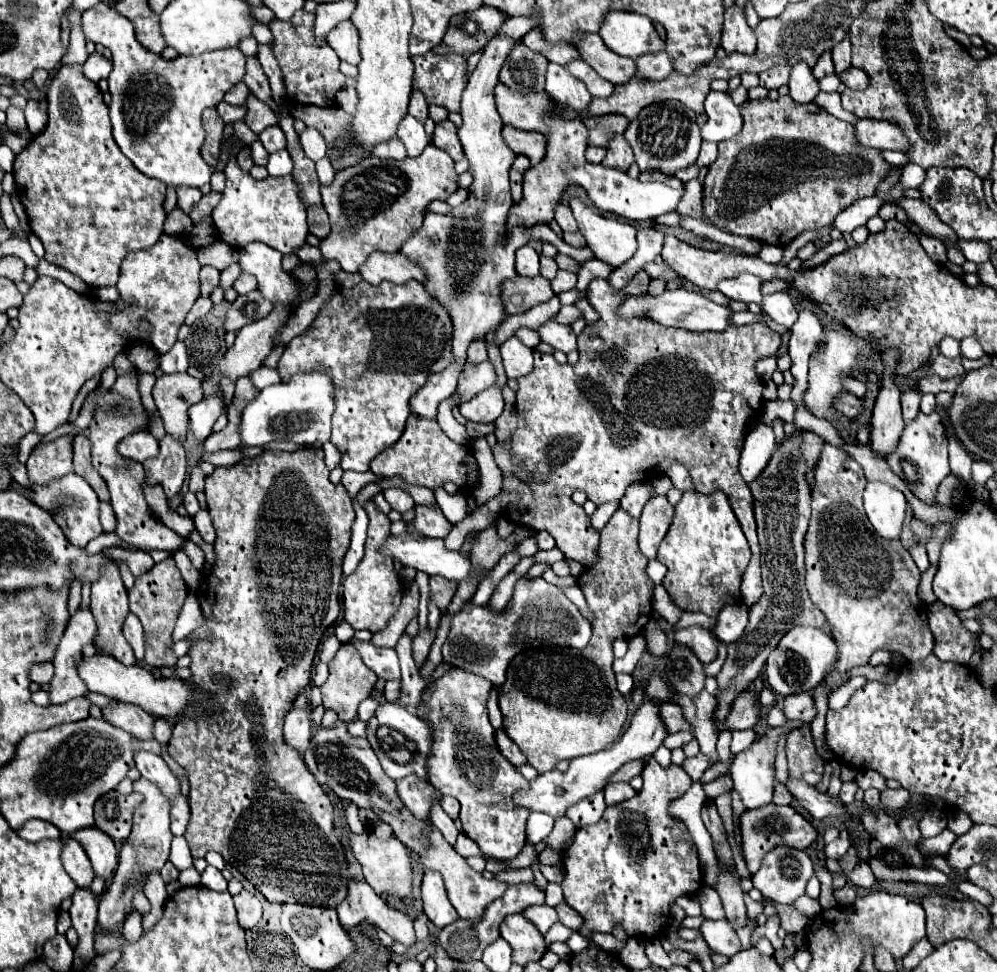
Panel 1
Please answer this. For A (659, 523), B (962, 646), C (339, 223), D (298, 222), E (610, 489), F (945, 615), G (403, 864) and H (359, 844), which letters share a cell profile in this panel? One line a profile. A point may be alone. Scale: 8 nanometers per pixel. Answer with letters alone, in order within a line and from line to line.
A
B F
C
D
E
G H

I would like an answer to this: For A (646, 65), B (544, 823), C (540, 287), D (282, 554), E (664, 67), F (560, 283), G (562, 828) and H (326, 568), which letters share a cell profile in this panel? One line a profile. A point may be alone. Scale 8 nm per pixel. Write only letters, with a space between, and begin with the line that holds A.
A E
B
C
D H
F
G

